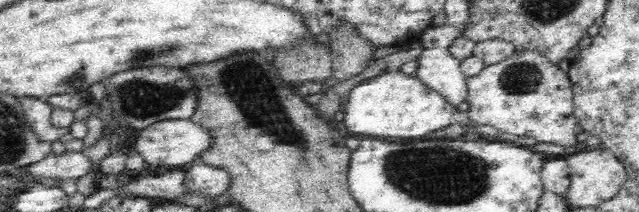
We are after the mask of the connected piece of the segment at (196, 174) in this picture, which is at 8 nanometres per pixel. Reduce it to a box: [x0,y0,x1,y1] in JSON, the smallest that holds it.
[186,164,234,196]

